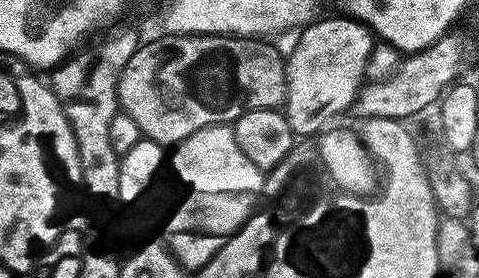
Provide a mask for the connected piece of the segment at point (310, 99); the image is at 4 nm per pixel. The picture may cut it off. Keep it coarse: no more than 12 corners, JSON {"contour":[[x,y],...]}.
{"contour":[[320,17],[288,55],[283,113],[297,138],[346,113],[375,36]]}

